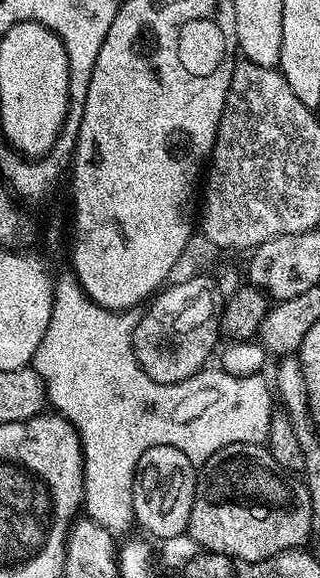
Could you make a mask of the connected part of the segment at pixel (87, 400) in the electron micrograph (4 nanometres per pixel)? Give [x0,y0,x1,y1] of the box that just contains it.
[30,277,273,524]

